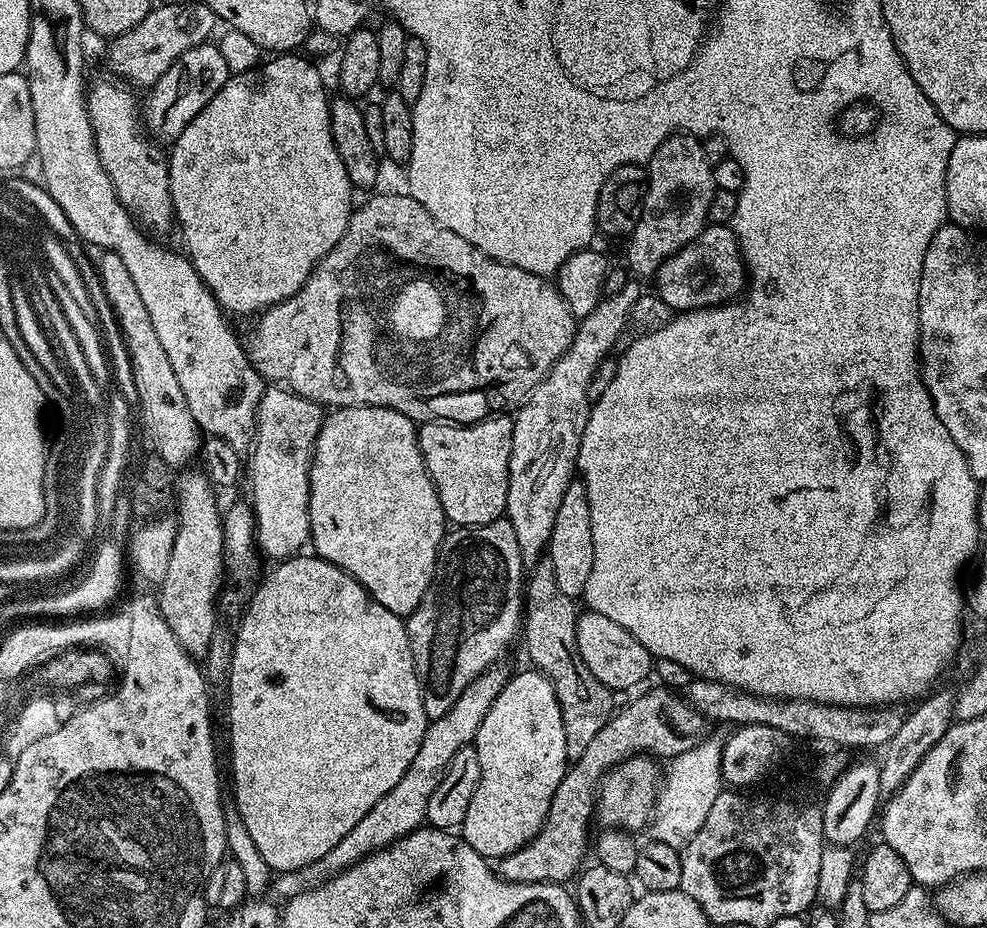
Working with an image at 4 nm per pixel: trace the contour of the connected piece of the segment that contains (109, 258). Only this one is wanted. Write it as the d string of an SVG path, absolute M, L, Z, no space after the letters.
M101 251L99 256L95 261L96 273L100 276L104 298L114 310L120 333L124 336L124 345L130 354L134 386L138 386L138 411L144 419L144 428L156 447L156 456L177 470L199 457L202 433L194 414L190 414L190 406L186 404L186 394L182 394L182 386L178 386L178 378L170 366L170 358L154 331L154 322L150 322L150 313L142 303L142 294L138 294L138 286L134 286L122 258L118 258L116 252L105 251Z

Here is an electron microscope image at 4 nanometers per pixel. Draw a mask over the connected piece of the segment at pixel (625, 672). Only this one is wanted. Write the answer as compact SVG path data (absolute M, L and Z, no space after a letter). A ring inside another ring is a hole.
M584 610L576 617L576 641L578 654L582 654L582 662L586 662L586 670L598 678L607 688L617 693L624 692L627 688L639 689L647 676L654 672L654 657L648 653L646 646L630 634L630 630L622 630L618 622L610 622L603 614L591 610Z

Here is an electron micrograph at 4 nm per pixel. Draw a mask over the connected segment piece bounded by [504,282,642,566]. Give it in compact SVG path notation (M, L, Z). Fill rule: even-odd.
M629 282L618 294L605 295L590 314L579 317L570 346L527 400L515 409L504 511L510 526L514 526L525 566L538 563L545 555L554 518L558 518L558 506L562 506L562 494L574 482L578 450L588 421L588 387L600 363L609 359L608 351L615 346L616 339L629 327L631 307L642 293L635 283Z

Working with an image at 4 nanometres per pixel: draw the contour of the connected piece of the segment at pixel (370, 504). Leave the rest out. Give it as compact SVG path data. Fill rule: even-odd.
M356 404L353 408L337 408L329 411L324 417L320 433L316 439L316 445L312 451L308 517L310 518L310 530L312 531L310 544L311 547L316 547L313 548L315 555L334 566L338 566L343 572L350 573L377 602L386 606L386 610L390 610L401 618L411 616L412 611L420 605L426 590L431 586L432 577L436 575L436 558L440 554L440 544L446 535L446 521L442 510L442 502L438 498L438 490L434 486L422 458L417 421L406 418L406 414L402 414L393 408L370 406L369 404Z

